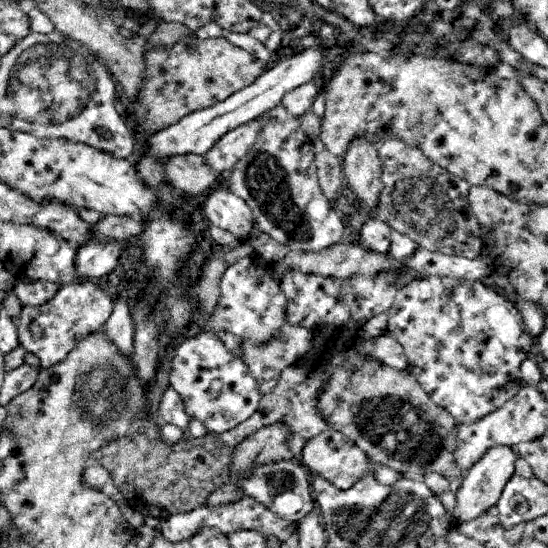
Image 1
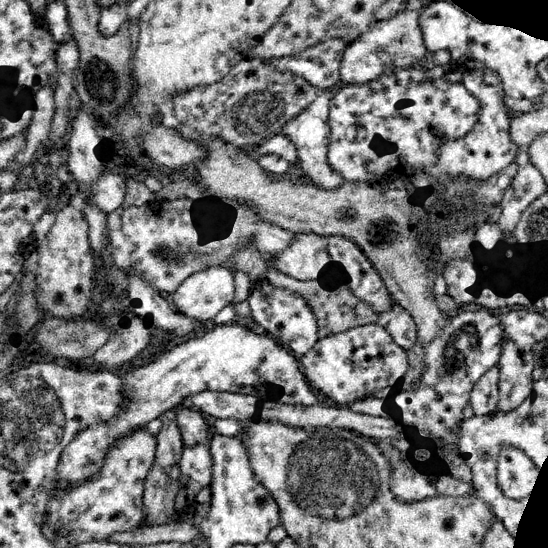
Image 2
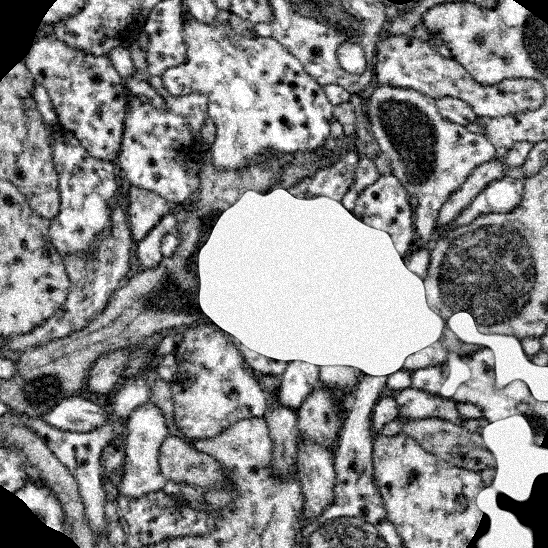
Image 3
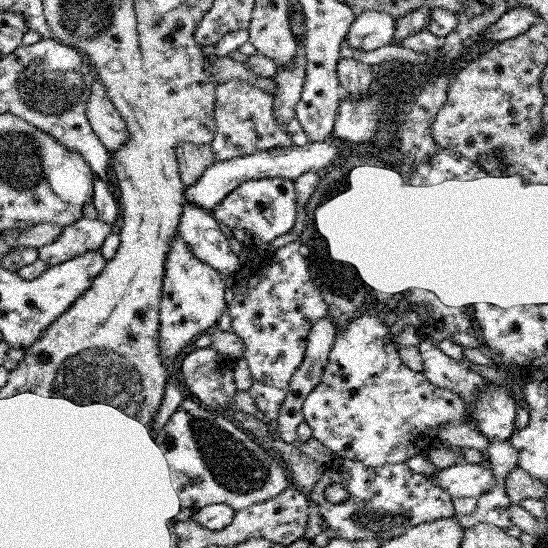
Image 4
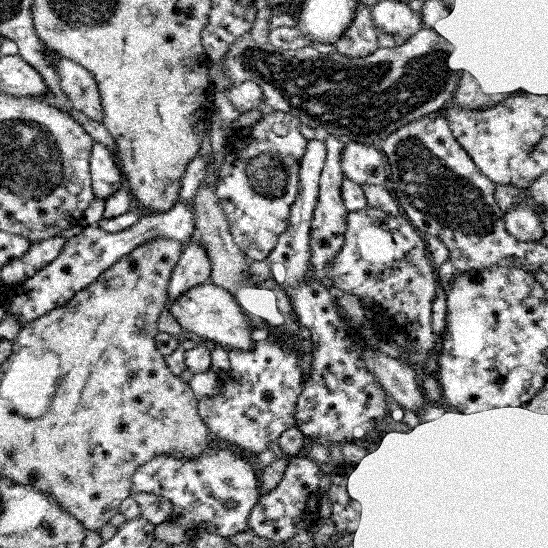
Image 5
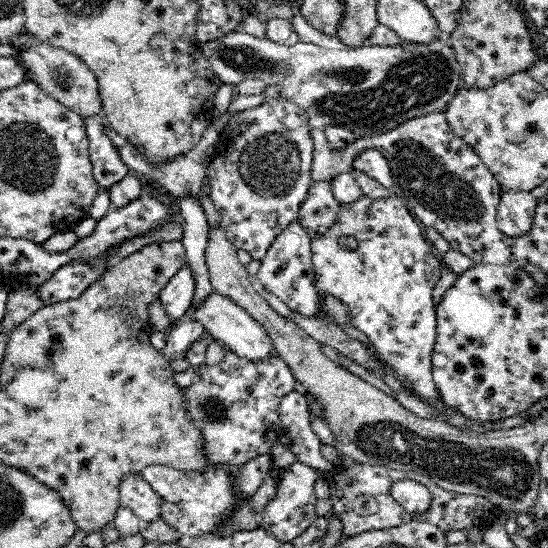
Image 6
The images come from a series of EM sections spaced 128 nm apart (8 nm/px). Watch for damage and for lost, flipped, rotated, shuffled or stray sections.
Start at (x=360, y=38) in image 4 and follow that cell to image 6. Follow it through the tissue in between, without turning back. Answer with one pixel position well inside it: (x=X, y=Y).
(x=413, y=21)

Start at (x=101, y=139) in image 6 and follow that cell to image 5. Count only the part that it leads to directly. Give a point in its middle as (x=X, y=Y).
(x=106, y=172)

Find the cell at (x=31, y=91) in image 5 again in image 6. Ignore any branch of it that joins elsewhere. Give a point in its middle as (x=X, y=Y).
(x=7, y=73)

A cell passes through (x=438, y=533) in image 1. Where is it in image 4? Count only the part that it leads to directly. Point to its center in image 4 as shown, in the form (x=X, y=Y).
(x=382, y=502)

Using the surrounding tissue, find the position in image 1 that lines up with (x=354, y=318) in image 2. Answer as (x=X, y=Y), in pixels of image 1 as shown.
(x=259, y=364)

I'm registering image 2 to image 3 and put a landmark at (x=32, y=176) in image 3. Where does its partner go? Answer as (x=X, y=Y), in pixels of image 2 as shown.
(x=302, y=15)

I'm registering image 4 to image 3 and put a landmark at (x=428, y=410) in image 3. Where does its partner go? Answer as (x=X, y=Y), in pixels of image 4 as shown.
(x=70, y=251)

